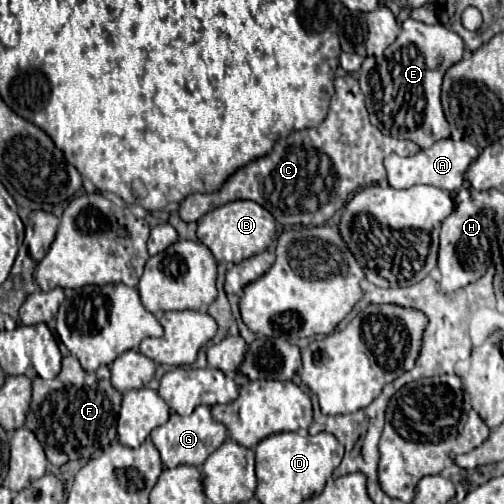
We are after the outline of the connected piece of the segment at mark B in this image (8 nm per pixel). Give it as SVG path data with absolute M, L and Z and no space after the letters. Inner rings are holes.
M236 200L214 208L198 220L198 240L210 248L214 258L222 264L242 262L254 254L264 252L276 238L276 222L272 214L252 200Z

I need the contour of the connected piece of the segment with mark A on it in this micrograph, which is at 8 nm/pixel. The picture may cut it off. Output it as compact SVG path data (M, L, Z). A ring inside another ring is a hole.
M463 132L463 137L458 141L454 141L450 135L448 138L440 140L440 142L434 142L430 148L420 150L420 152L414 154L414 156L402 158L402 156L398 156L398 154L390 154L390 156L384 160L384 166L386 166L386 172L388 172L388 182L390 182L390 186L392 186L392 188L398 188L398 190L404 190L404 188L412 188L412 186L416 186L416 184L428 184L428 186L436 186L436 188L446 190L446 192L458 190L458 188L462 186L462 182L464 182L466 168L468 168L470 162L474 162L476 156L478 156L478 150L476 150L472 144L464 144L462 148L456 148L456 144L454 144L467 143L466 141Z

